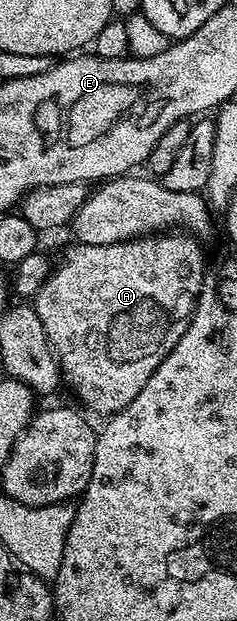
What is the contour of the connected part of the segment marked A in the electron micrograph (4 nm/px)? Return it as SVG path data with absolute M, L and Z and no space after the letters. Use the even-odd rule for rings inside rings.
M158 232L147 234L144 238L132 238L129 242L116 242L102 246L72 244L73 246L66 248L61 263L58 266L56 263L52 267L48 280L43 284L43 288L39 288L37 297L32 299L31 305L36 310L39 320L43 320L47 340L53 346L53 353L57 355L57 363L61 366L64 381L67 386L69 382L70 388L77 393L78 400L82 402L80 405L86 411L94 410L97 414L112 416L123 408L127 408L127 404L131 404L131 400L135 400L135 396L139 396L139 392L143 392L143 384L147 384L147 380L151 380L151 372L155 372L155 368L159 368L159 364L163 364L163 360L172 352L175 344L179 344L179 336L183 336L193 315L193 309L197 307L199 292L207 282L205 258L201 255L201 246L197 242L200 241L196 237L185 232Z

